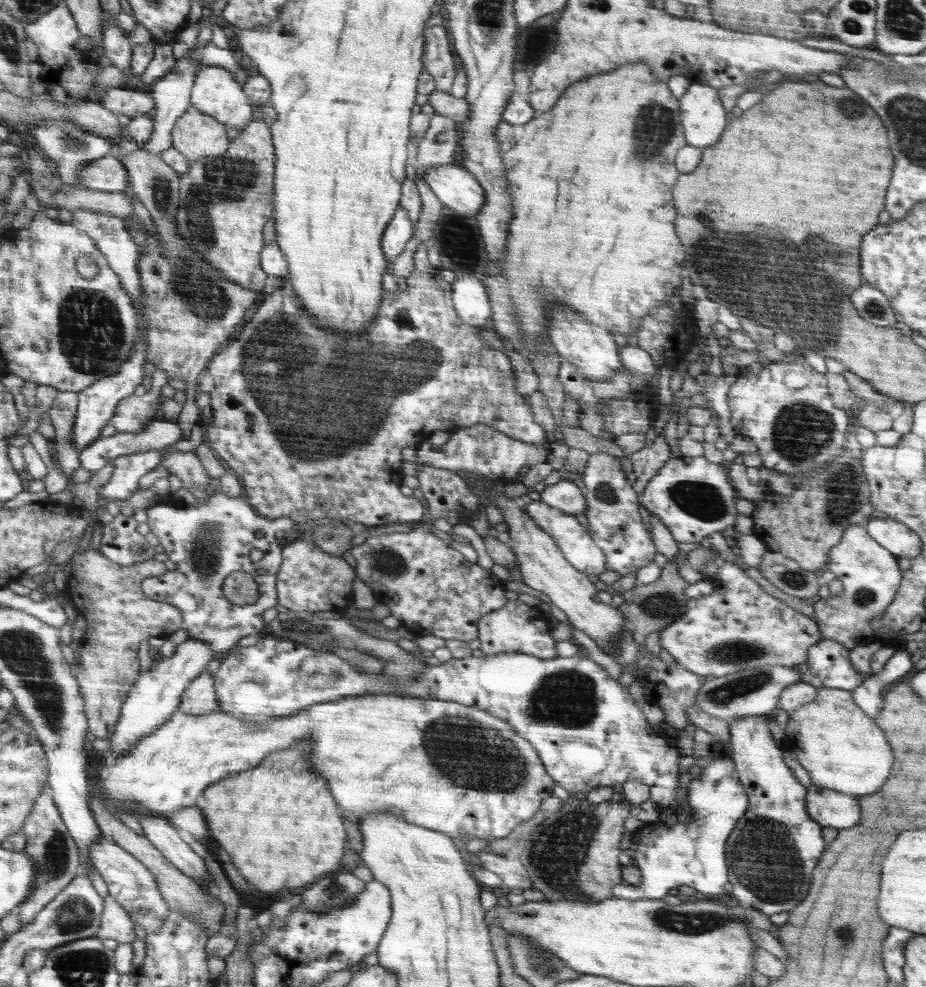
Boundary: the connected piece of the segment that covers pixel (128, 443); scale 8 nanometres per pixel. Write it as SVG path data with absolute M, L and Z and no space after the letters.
M161 418L140 432L120 432L116 436L100 437L81 452L83 468L94 474L120 456L164 449L182 439L182 426Z

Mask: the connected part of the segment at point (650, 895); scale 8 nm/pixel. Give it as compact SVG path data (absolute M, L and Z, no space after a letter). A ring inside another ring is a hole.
M719 750L713 754L715 758L702 769L701 775L690 780L690 822L670 827L659 823L653 829L645 824L633 834L633 842L638 846L631 855L642 879L638 885L616 887L616 897L628 900L663 899L670 888L678 888L680 884L692 886L706 896L716 896L729 882L726 870L731 867L727 863L727 841L735 831L736 820L750 808L750 799L736 770L735 760L722 755Z

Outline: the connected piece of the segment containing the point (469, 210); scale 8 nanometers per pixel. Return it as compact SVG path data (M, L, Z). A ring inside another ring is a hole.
M451 163L430 168L424 181L445 206L456 210L458 214L475 217L487 204L483 185L461 165Z

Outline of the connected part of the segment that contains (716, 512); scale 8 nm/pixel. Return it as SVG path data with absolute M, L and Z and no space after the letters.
M704 454L696 458L672 457L639 493L639 506L658 516L676 541L700 543L709 534L732 530L740 516L741 496L734 488L728 470L728 463L712 462L712 458Z

